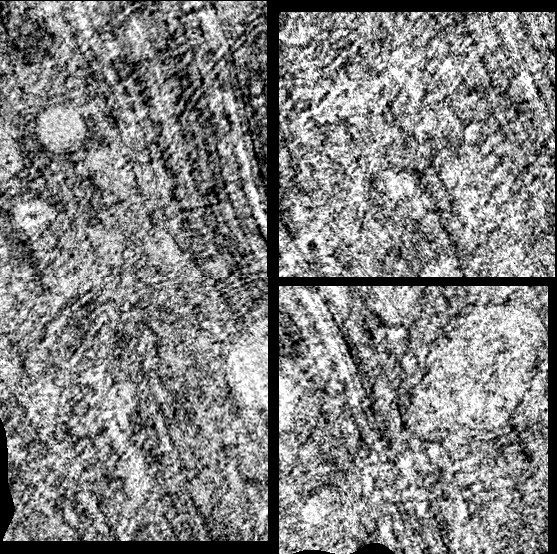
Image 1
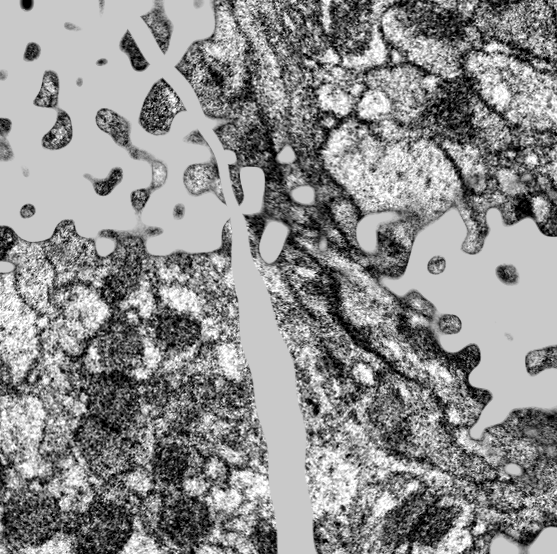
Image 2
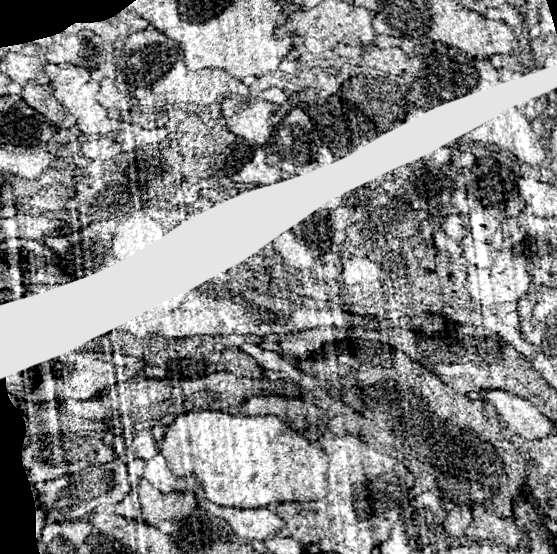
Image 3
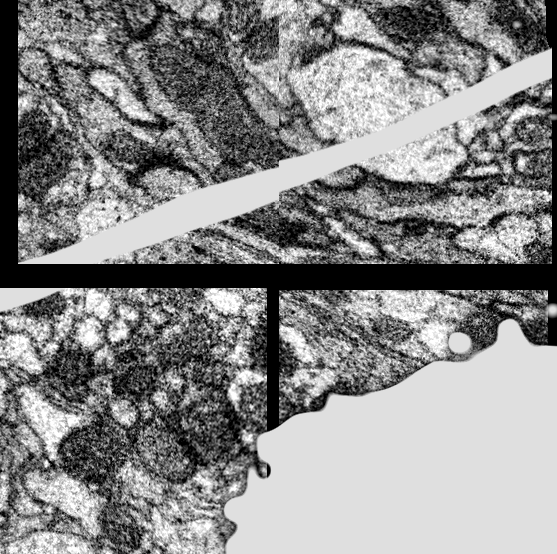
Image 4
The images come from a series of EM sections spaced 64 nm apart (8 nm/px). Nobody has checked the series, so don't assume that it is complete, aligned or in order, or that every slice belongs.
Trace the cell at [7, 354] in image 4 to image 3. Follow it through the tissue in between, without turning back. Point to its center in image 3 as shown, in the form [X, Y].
[547, 201]

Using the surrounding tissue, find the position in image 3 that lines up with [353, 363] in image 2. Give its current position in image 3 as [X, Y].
[404, 335]

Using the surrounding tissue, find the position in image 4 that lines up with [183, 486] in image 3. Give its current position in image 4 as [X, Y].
[429, 82]

